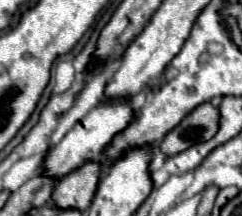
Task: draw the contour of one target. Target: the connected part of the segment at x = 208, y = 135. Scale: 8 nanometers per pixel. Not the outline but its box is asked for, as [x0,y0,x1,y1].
[161,103,219,155]

